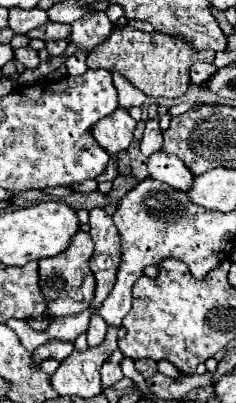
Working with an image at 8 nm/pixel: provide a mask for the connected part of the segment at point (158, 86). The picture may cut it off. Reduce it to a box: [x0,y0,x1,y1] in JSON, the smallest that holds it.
[87,26,215,98]

